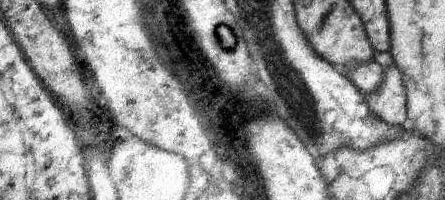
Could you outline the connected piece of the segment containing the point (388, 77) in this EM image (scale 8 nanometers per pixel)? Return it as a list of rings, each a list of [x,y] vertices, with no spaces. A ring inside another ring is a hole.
[[[393,64],[383,67],[383,80],[372,93],[363,94],[369,110],[390,125],[408,125],[406,88],[402,72]]]

